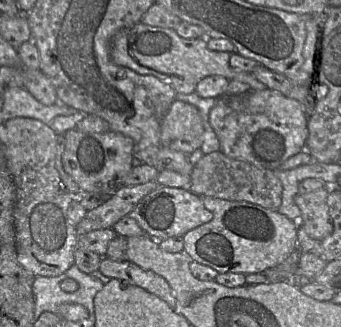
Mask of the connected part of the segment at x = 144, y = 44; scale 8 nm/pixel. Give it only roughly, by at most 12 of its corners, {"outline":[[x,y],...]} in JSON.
{"outline":[[138,23],[118,32],[111,60],[178,94],[222,76],[266,86],[229,65],[208,39]]}

